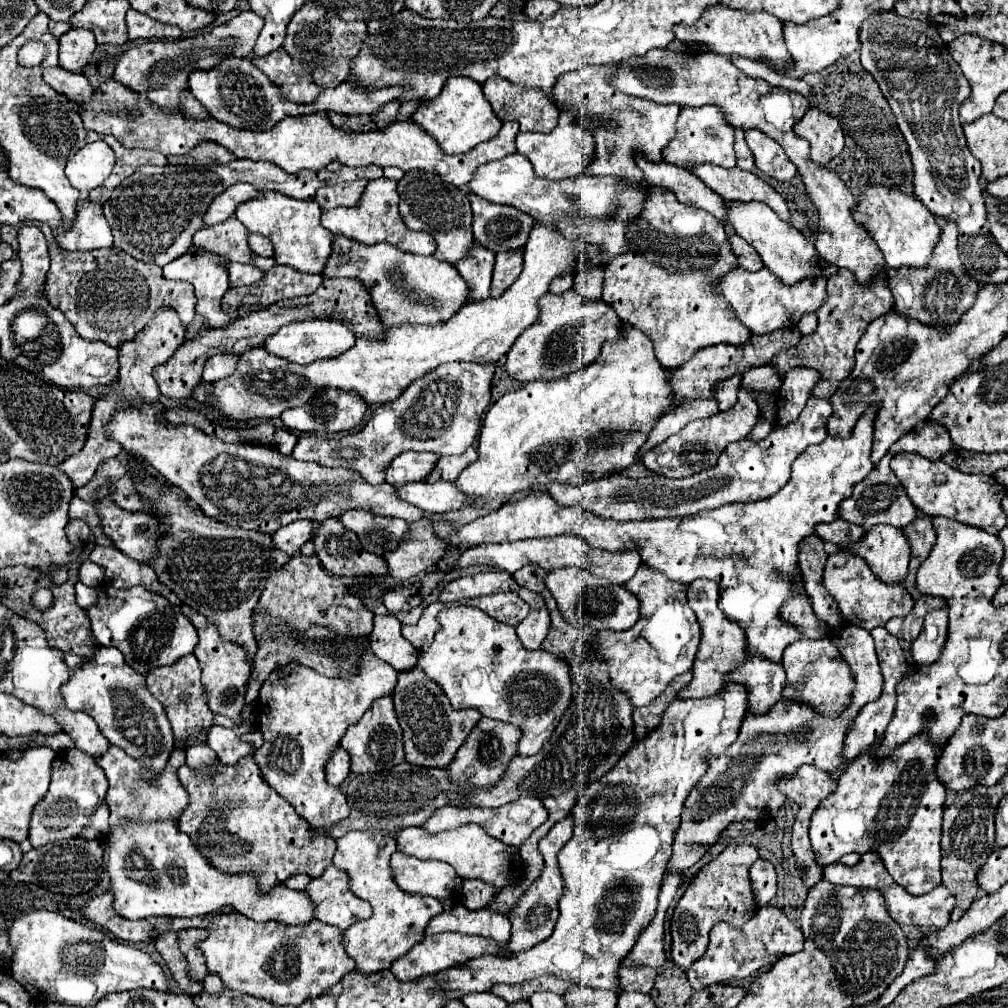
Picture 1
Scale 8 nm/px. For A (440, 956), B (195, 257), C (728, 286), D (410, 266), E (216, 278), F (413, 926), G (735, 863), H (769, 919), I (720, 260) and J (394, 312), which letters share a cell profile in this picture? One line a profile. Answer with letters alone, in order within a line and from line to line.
A
B E
C
D J
F
G
H
I

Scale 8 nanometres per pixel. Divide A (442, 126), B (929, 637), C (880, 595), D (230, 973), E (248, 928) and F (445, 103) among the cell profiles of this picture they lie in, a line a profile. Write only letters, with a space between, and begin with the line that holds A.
A F
B
C
D E

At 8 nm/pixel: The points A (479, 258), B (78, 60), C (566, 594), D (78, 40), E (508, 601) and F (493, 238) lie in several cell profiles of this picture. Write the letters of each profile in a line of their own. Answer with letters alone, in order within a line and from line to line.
A
B D
C
E
F

